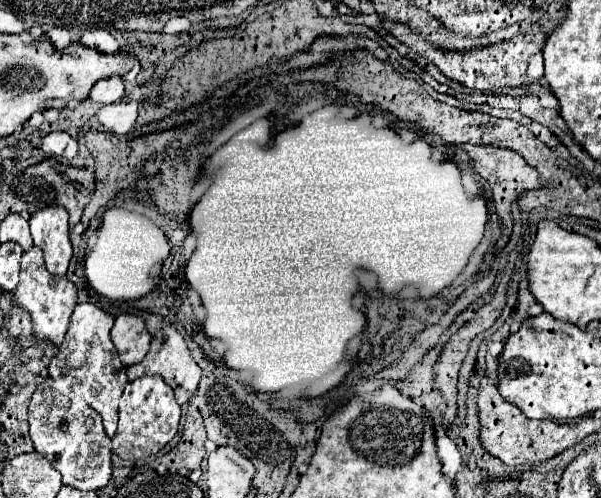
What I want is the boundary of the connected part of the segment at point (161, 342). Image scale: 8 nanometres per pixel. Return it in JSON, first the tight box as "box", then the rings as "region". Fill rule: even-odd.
{"box":[127,326,201,404],"region":[[[167,326],[167,328],[159,330],[151,340],[151,348],[149,348],[147,356],[139,364],[127,368],[129,380],[135,380],[135,378],[141,378],[141,376],[147,376],[147,374],[161,376],[173,388],[175,400],[179,404],[185,404],[197,392],[197,384],[199,384],[199,378],[201,378],[201,368],[193,362],[193,358],[189,354],[189,348],[185,344],[185,338],[173,326]]]}

